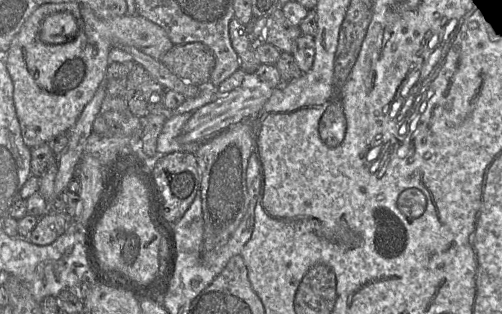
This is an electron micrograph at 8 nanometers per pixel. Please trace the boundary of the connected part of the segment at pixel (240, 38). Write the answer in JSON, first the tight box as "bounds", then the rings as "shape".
{"bounds":[229,18,261,75],"shape":[[[233,18],[229,24],[229,36],[239,60],[240,68],[248,75],[255,75],[261,65],[256,54],[256,44],[253,38],[249,37],[245,25]]]}

